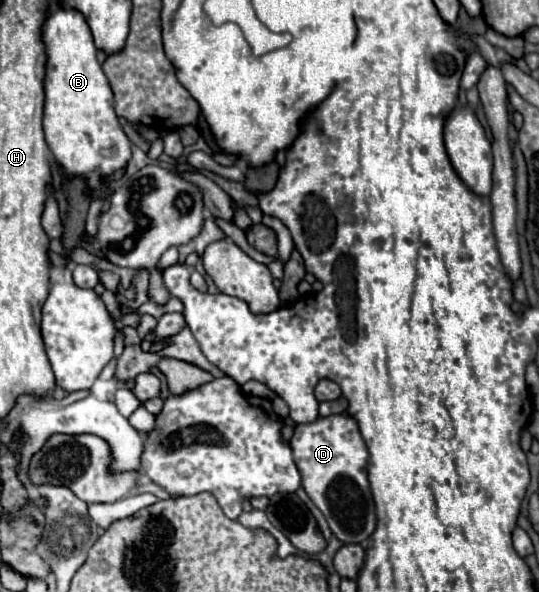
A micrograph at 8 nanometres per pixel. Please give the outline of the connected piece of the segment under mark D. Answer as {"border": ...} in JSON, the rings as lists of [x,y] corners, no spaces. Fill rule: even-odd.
{"border":[[[349,413],[317,417],[313,423],[295,425],[289,441],[301,483],[309,499],[323,511],[333,535],[343,543],[363,543],[375,531],[377,515],[367,479],[367,445],[357,421]]]}

